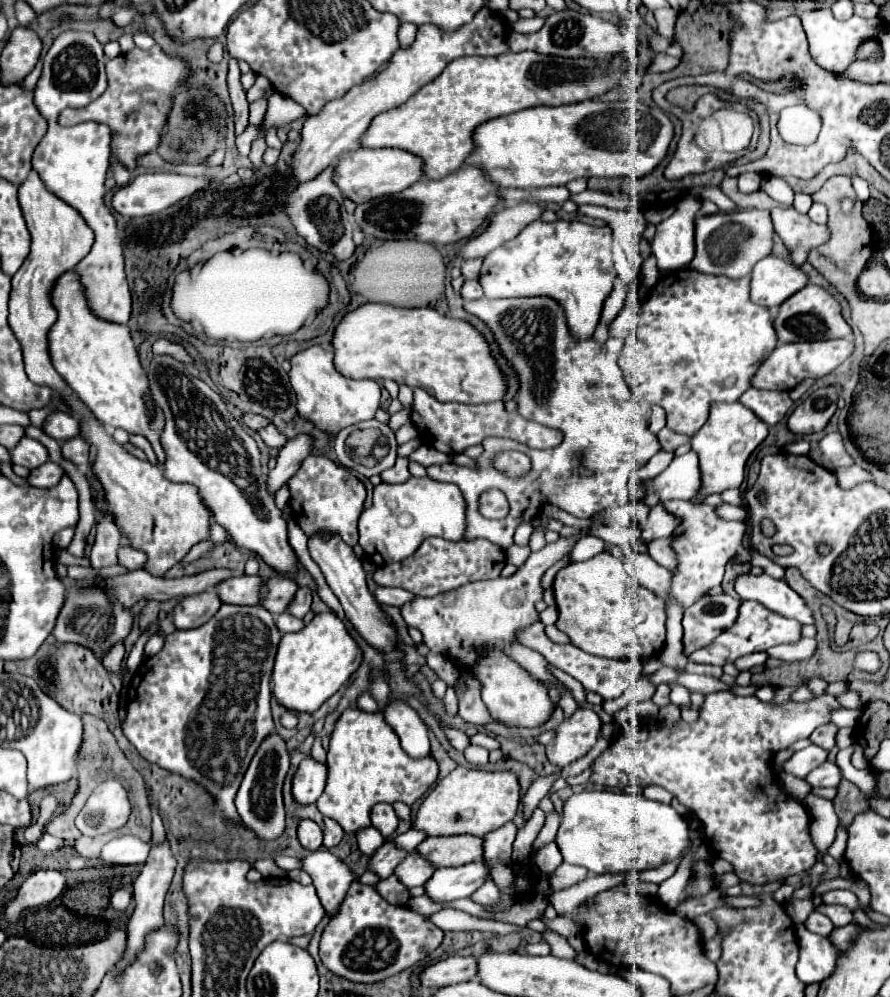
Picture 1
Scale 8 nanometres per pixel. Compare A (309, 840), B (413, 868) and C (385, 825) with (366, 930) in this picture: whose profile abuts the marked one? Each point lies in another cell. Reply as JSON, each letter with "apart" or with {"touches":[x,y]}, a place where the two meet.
{"A":"apart","B":"apart","C":"apart"}

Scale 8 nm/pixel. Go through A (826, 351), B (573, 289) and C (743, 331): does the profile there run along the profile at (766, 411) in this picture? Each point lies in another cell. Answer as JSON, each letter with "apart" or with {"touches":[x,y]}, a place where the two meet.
{"A":{"touches":[769,389]},"B":"apart","C":{"touches":[743,393]}}

